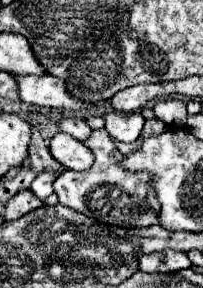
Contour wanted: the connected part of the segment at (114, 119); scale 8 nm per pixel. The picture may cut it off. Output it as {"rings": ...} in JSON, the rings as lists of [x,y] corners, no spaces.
{"rings":[[[106,113],[106,131],[124,143],[132,143],[140,137],[144,117],[140,113]]]}

